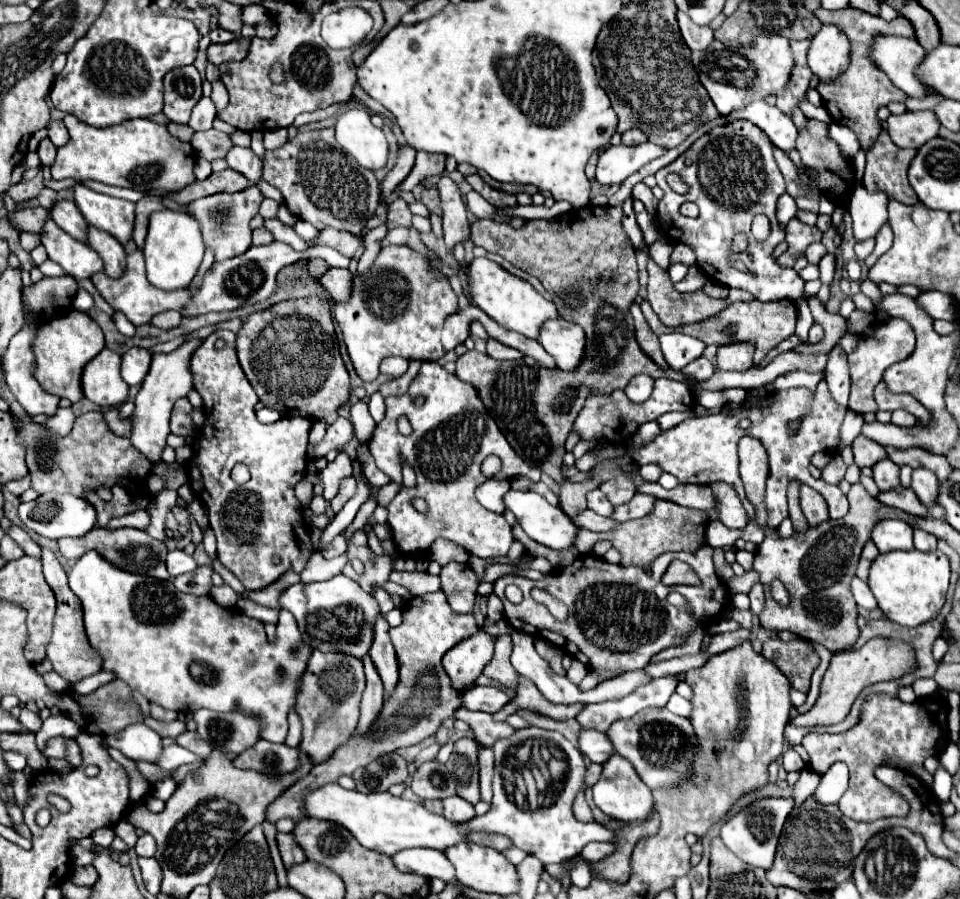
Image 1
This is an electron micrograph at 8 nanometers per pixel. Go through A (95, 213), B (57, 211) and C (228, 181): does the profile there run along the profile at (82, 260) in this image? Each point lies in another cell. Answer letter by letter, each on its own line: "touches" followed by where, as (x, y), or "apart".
A: apart
B: touches (65, 231)
C: apart

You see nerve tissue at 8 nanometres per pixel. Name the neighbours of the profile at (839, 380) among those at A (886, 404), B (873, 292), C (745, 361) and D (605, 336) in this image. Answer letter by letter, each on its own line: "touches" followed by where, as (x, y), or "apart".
A: apart
B: apart
C: apart
D: touches (827, 362)

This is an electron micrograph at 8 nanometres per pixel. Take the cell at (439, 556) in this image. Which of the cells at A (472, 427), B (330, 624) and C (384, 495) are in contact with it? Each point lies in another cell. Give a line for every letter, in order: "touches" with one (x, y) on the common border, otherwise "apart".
A: touches (452, 541)
B: apart
C: apart

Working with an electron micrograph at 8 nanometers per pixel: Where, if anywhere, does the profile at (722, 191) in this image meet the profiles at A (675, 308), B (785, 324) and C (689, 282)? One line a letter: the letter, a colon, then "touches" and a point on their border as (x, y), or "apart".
A: touches (744, 290)
B: touches (774, 300)
C: touches (702, 270)

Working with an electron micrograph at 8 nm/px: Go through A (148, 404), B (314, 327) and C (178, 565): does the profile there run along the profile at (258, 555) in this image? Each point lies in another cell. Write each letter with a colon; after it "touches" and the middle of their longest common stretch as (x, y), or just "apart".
A: touches (189, 363)
B: touches (237, 355)
C: apart

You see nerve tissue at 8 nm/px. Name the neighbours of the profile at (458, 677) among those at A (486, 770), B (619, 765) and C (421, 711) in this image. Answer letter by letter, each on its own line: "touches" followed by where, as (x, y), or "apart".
A: apart
B: apart
C: touches (443, 657)

